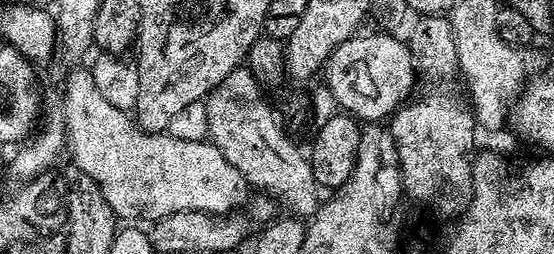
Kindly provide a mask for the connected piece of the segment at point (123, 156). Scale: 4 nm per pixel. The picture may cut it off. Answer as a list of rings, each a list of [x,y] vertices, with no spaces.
[[[72,69],[68,75],[68,80],[62,86],[62,94],[64,96],[64,130],[66,132],[66,147],[70,152],[72,150],[72,159],[76,162],[78,171],[83,175],[88,175],[102,189],[102,197],[106,197],[106,205],[110,205],[110,209],[115,213],[117,220],[120,221],[140,221],[136,219],[148,219],[147,221],[155,221],[157,219],[165,219],[174,213],[182,213],[183,211],[201,211],[202,213],[210,213],[211,215],[226,215],[237,210],[236,207],[244,199],[244,191],[246,192],[246,184],[244,178],[238,173],[238,169],[234,169],[234,165],[230,165],[230,161],[226,161],[226,157],[222,157],[222,153],[217,149],[216,144],[205,140],[178,140],[174,136],[159,131],[143,131],[135,118],[129,112],[122,109],[114,109],[114,105],[110,105],[110,101],[106,101],[106,97],[102,97],[102,93],[98,93],[98,85],[94,85],[94,77],[91,70],[76,71],[80,69]]]

